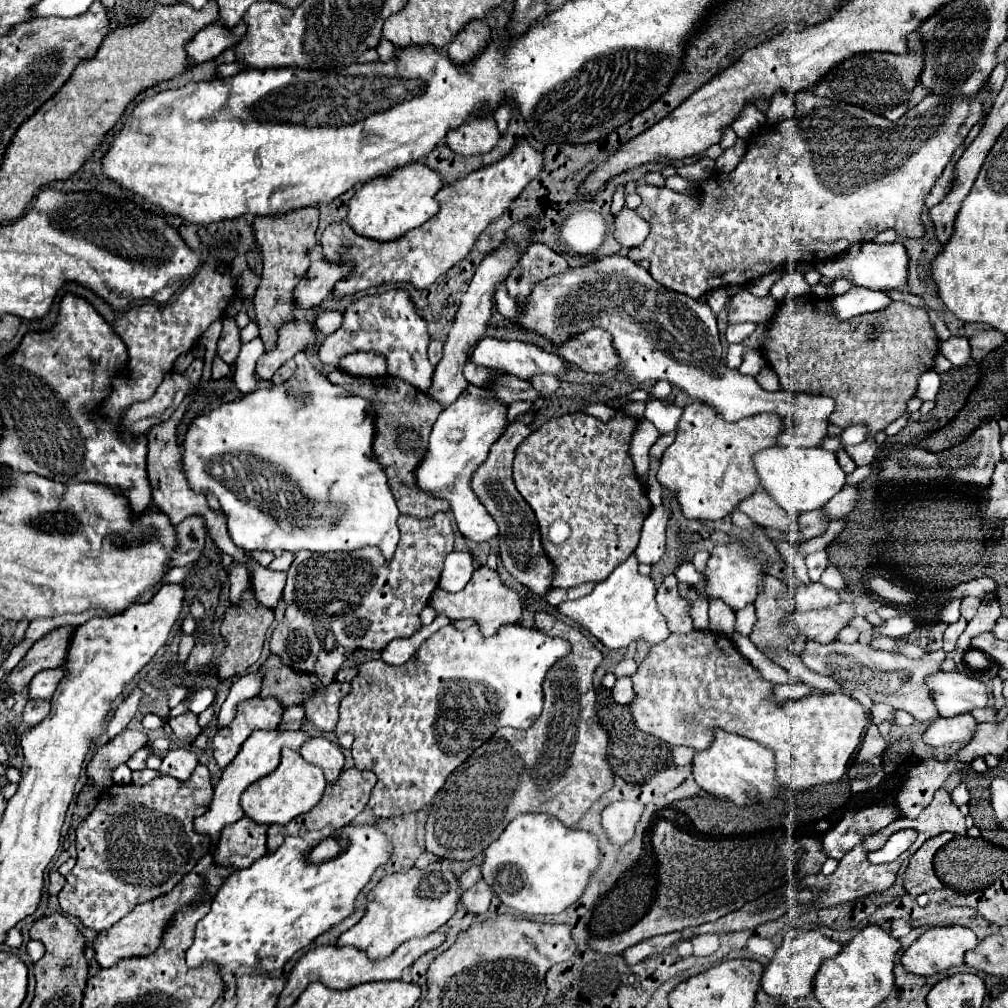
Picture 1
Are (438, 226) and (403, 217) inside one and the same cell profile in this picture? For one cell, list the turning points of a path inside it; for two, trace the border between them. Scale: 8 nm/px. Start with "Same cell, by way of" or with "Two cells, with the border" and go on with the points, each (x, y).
Two cells, with the border (400, 237), (405, 235), (407, 231), (419, 228), (421, 225), (424, 225), (427, 221), (430, 221), (431, 217), (434, 217), (439, 212), (440, 207)

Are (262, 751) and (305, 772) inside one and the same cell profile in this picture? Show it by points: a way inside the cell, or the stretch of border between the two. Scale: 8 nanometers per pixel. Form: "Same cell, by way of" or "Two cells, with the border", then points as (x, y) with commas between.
Two cells, with the border (258, 780), (277, 769), (281, 762), (281, 753), (284, 748), (292, 748), (292, 750), (299, 752)

